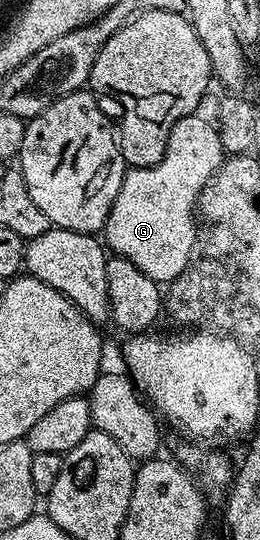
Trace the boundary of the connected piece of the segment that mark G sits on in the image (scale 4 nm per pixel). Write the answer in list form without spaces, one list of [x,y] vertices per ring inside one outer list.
[[[195,114],[184,116],[178,122],[174,122],[172,124],[172,129],[170,130],[168,149],[164,151],[164,157],[154,166],[150,166],[149,168],[128,168],[127,171],[125,171],[124,177],[122,178],[122,186],[118,190],[118,198],[114,198],[114,206],[110,206],[110,214],[106,218],[106,222],[104,223],[104,227],[102,229],[103,243],[107,245],[107,247],[111,249],[115,255],[126,258],[130,262],[134,262],[134,266],[138,266],[138,270],[142,270],[142,274],[146,274],[146,278],[155,280],[156,283],[161,286],[171,284],[172,281],[179,278],[182,273],[189,271],[191,264],[188,263],[191,262],[192,251],[196,248],[196,220],[198,224],[196,211],[198,208],[200,193],[203,192],[206,185],[211,182],[213,176],[216,175],[217,170],[220,169],[220,166],[224,163],[225,159],[226,153],[224,151],[223,144],[220,141],[220,133],[217,131],[216,124],[204,122]]]

